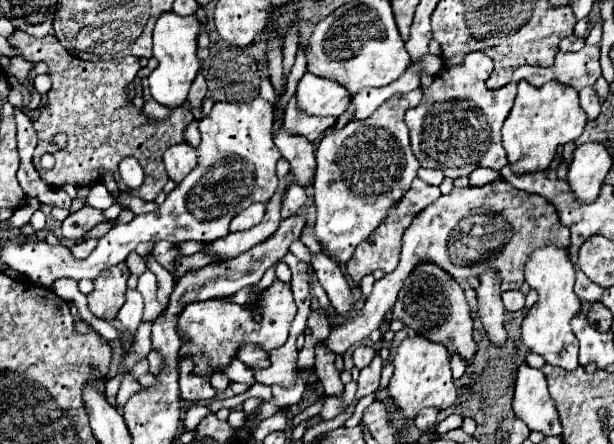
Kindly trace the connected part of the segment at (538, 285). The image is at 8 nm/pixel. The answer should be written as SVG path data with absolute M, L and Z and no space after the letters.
M547 245L541 249L535 249L535 253L529 257L525 265L525 281L531 285L531 289L537 291L539 299L537 303L529 309L523 325L521 325L521 337L523 343L539 353L549 365L557 365L561 369L575 369L577 355L579 355L579 341L571 329L571 319L579 315L581 311L581 299L575 295L573 285L575 285L575 267L569 261L569 251Z

